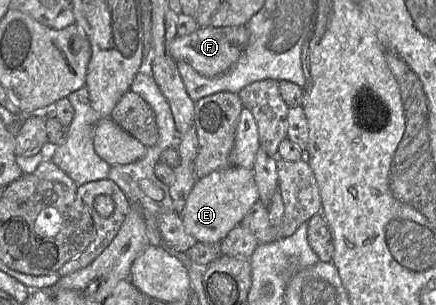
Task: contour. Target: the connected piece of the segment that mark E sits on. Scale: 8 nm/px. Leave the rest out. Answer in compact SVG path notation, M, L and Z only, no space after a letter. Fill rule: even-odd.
M229 166L197 179L181 214L183 225L188 234L198 242L220 243L228 233L239 226L248 211L259 201L259 191L254 179L254 170Z

